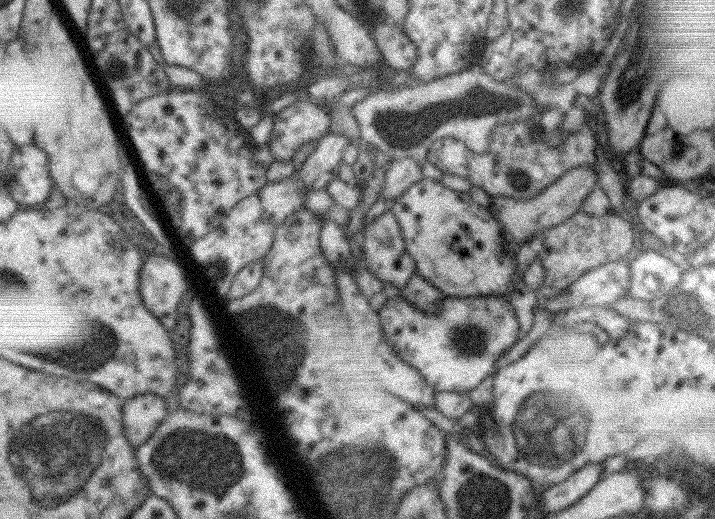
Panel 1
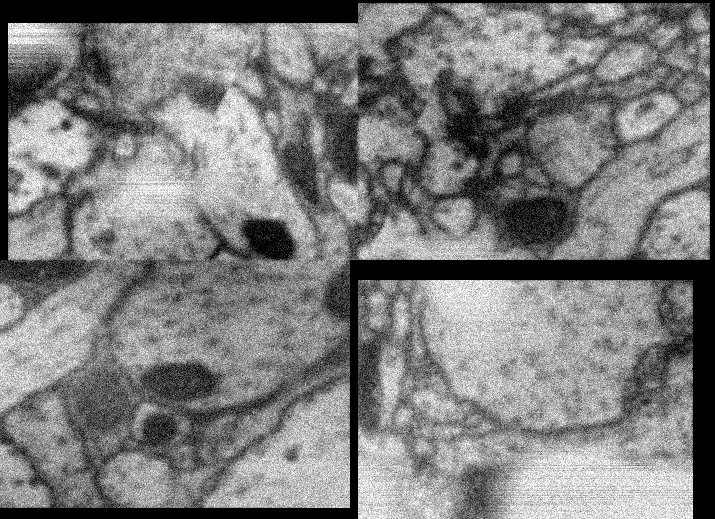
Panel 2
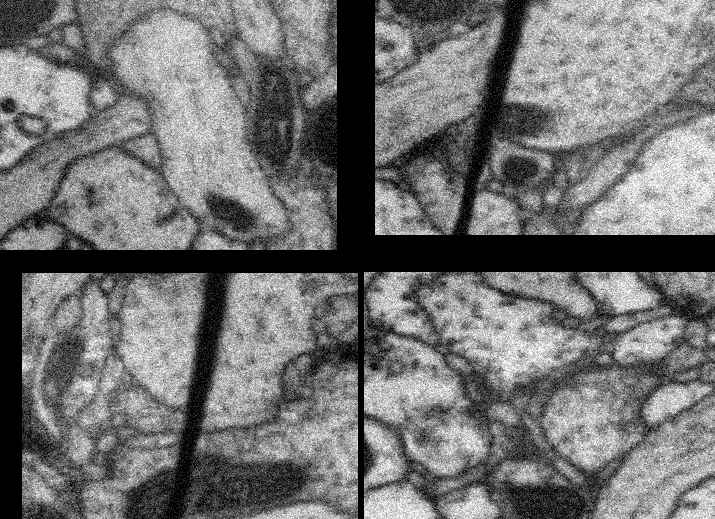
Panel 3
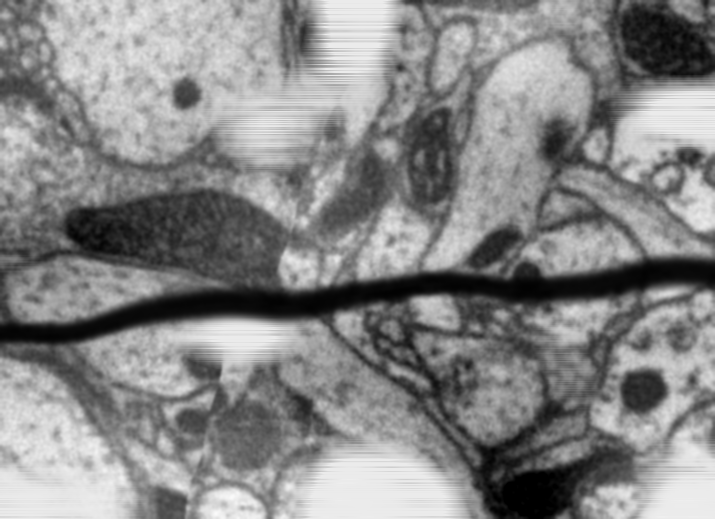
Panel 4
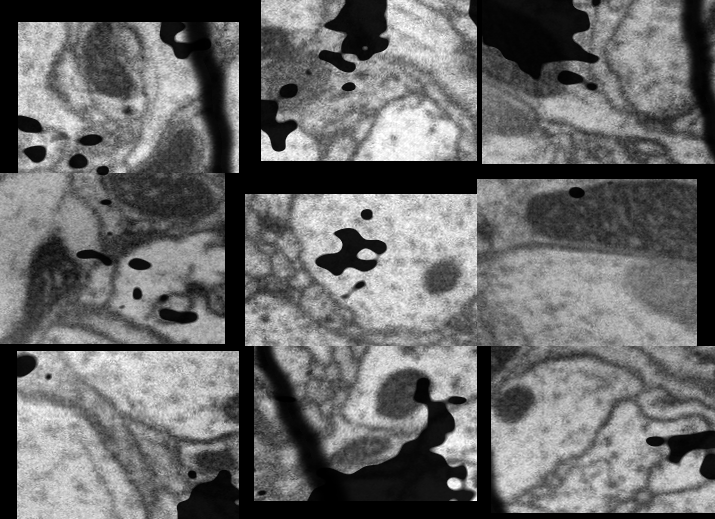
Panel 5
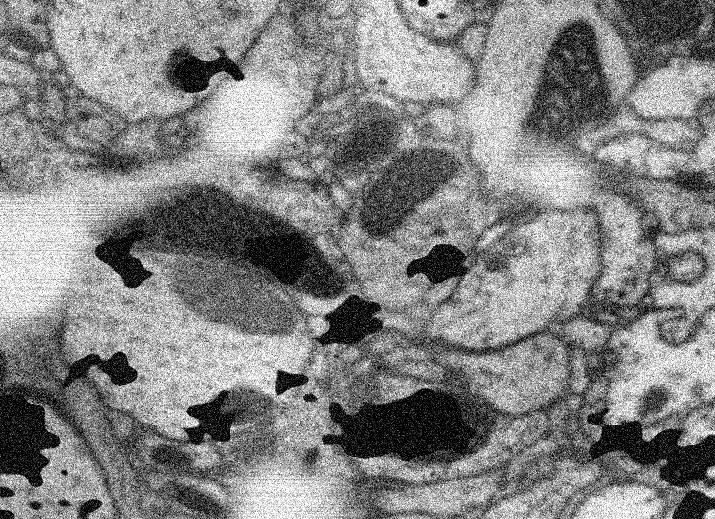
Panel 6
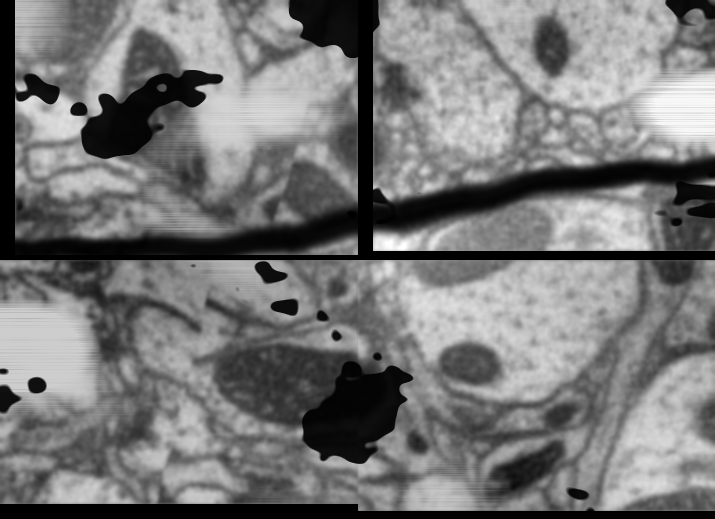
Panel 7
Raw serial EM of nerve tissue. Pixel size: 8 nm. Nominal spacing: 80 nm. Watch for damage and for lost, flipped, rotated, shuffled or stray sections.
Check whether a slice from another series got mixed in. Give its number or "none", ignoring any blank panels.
1

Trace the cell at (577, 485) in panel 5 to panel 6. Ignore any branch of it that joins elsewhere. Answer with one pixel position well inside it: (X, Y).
(628, 258)

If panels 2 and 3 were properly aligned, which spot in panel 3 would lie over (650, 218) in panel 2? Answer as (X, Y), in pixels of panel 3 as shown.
(671, 506)

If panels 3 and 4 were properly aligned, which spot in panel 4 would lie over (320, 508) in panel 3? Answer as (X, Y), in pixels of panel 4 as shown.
(48, 255)

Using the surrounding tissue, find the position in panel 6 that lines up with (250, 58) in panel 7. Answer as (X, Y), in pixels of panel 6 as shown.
(476, 40)

